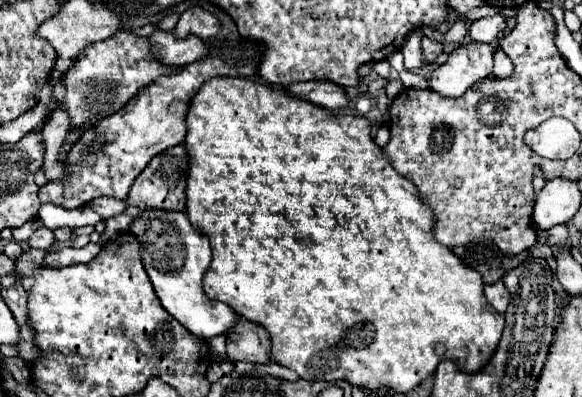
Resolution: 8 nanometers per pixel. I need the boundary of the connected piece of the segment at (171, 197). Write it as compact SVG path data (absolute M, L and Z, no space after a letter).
M182 144L168 148L164 154L156 156L150 164L148 170L144 170L144 174L140 174L140 178L132 184L130 194L126 198L126 202L130 206L140 208L140 212L144 210L168 210L168 212L182 212L184 210L184 202L186 202L186 150Z

